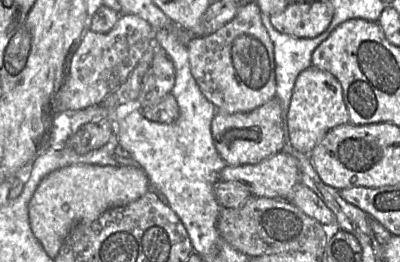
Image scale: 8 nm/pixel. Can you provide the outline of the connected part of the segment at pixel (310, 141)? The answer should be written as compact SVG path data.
M310 66L296 78L287 113L288 142L299 152L309 154L331 129L349 123L342 87L329 72Z

